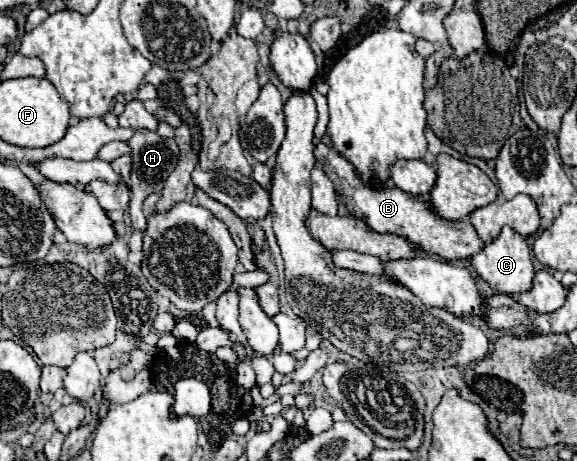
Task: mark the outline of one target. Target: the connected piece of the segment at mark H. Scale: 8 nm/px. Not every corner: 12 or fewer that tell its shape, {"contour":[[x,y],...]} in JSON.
{"contour":[[136,130],[130,220],[146,230],[142,202],[160,192],[176,168],[178,146],[152,130]]}

